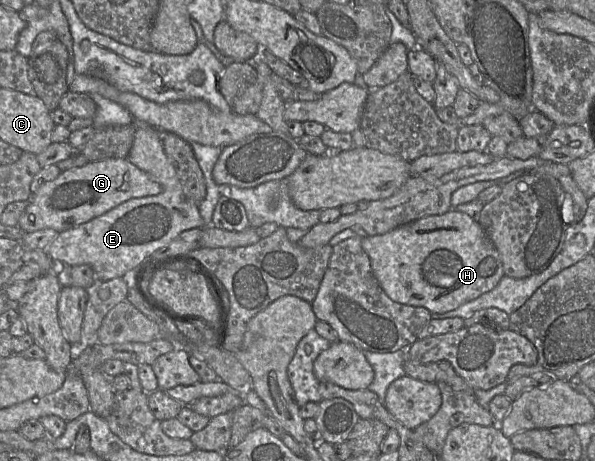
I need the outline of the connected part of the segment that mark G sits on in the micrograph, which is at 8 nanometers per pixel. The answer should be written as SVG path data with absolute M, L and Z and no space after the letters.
M127 158L89 161L84 166L62 171L56 179L32 194L18 226L24 233L42 229L60 233L86 223L129 199L158 195L162 190L161 184Z

